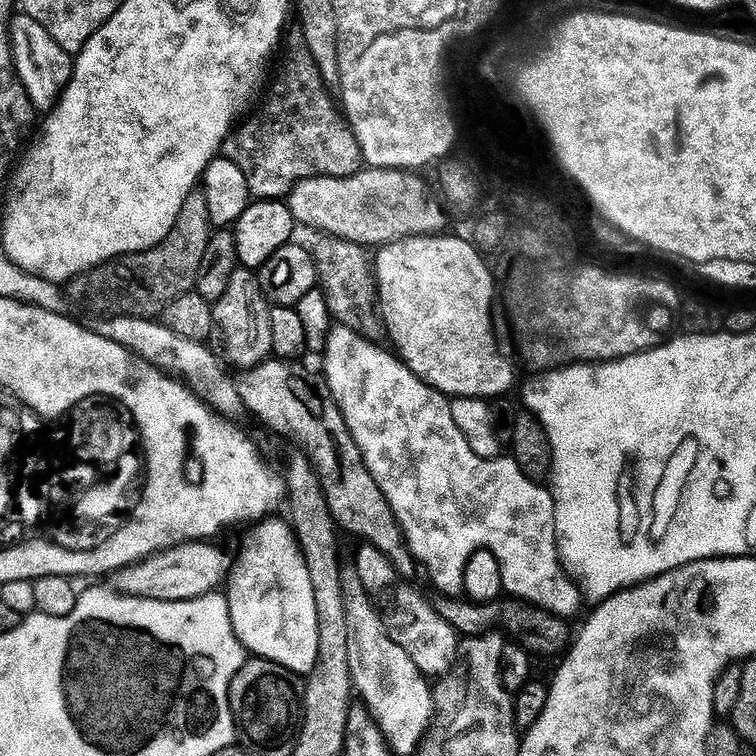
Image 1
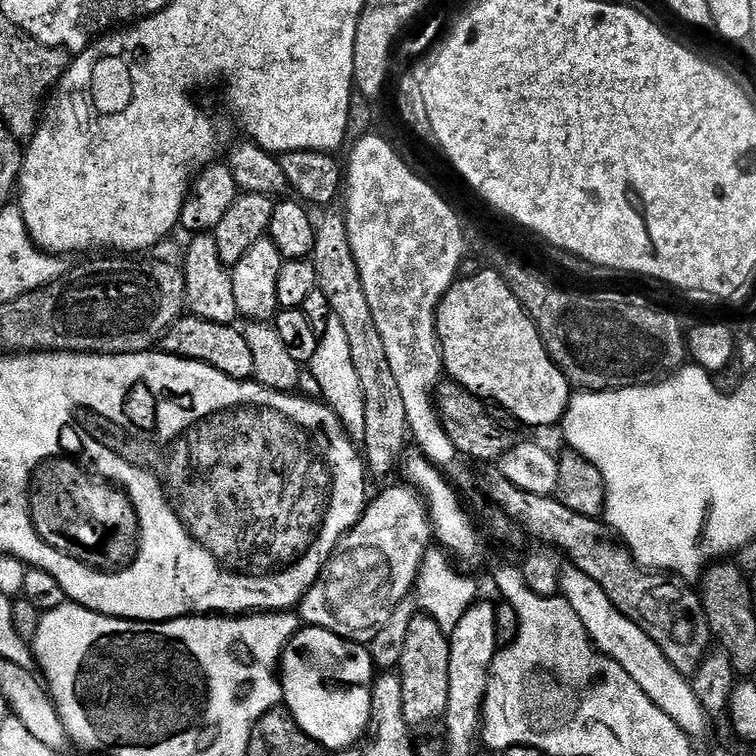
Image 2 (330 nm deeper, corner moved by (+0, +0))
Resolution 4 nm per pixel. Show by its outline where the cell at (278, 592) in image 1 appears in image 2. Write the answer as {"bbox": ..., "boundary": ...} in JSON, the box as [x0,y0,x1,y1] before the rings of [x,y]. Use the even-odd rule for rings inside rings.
{"bbox":[278,626,374,752],"boundary":[[[304,626],[300,631],[288,641],[287,647],[282,650],[282,655],[278,660],[278,675],[280,677],[280,687],[282,689],[282,704],[285,708],[287,715],[291,716],[292,720],[300,727],[301,731],[309,737],[309,739],[315,741],[317,745],[322,749],[333,748],[334,751],[340,752],[343,748],[348,748],[351,744],[356,744],[364,736],[364,731],[369,731],[370,725],[374,720],[374,701],[373,694],[370,685],[374,680],[374,665],[372,662],[372,653],[367,647],[364,648],[363,643],[357,642],[352,638],[345,638],[342,636],[336,636],[332,632],[328,632],[322,628],[315,628]]]}

